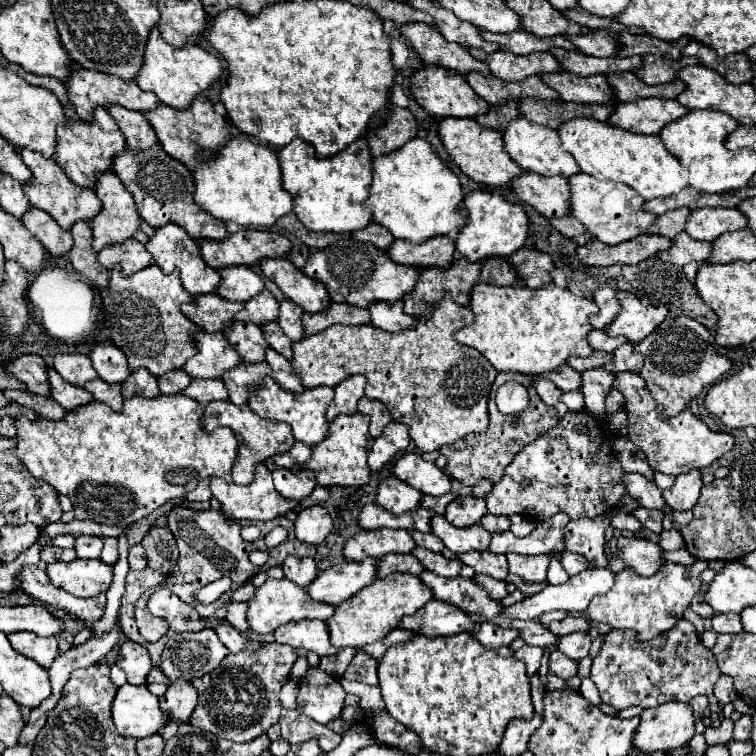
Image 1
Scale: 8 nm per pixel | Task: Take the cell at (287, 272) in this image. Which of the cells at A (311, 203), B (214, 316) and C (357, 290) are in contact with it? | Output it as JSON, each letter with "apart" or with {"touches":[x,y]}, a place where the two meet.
{"A":"apart","B":"apart","C":{"touches":[320,282]}}

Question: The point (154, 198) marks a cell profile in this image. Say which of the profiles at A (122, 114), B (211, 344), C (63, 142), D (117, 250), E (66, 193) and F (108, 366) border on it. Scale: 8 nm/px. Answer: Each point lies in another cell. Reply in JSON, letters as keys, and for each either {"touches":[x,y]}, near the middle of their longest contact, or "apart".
{"A":{"touches":[141,149]},"B":"apart","C":{"touches":[114,157]},"D":"apart","E":"apart","F":"apart"}

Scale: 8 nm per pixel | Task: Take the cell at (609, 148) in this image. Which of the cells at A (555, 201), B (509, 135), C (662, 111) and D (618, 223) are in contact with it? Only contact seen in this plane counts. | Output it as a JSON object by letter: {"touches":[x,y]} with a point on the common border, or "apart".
{"A":"apart","B":{"touches":[567,152]},"C":{"touches":[630,131]},"D":{"touches":[615,181]}}

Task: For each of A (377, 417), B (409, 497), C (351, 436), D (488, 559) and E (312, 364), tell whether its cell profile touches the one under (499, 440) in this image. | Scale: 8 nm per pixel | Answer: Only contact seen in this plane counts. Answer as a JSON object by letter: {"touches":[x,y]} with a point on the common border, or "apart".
{"A":"apart","B":"apart","C":"apart","D":"apart","E":{"touches":[487,403]}}

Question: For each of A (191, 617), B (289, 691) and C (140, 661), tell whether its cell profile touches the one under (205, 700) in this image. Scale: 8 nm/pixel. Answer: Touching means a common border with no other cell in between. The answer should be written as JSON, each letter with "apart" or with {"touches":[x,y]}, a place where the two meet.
{"A":"apart","B":{"touches":[279,692]},"C":"apart"}

